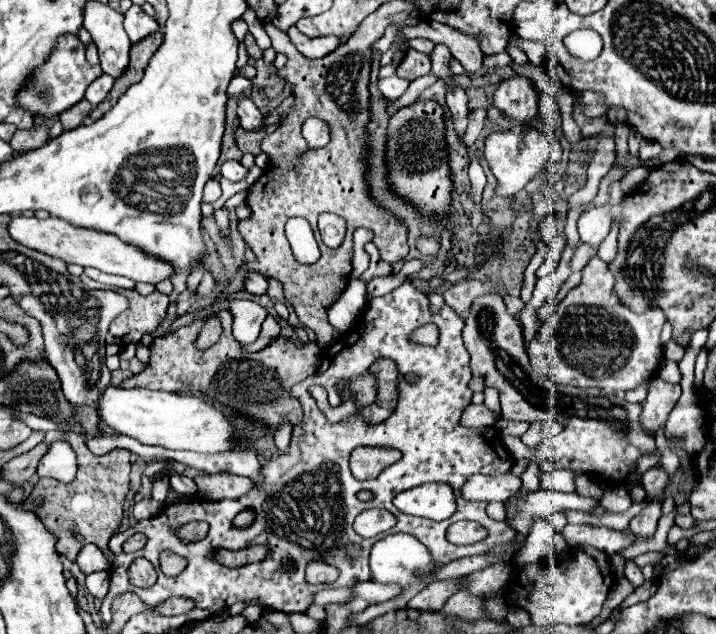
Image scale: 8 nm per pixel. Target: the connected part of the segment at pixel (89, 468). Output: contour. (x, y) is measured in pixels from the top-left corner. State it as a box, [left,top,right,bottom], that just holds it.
[22,432,130,560]

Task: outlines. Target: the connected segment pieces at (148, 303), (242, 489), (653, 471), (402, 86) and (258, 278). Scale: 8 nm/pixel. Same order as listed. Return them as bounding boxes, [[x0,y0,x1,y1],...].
[[106,290,168,342],[194,474,254,500],[642,464,668,494],[380,74,410,100],[246,272,268,296]]

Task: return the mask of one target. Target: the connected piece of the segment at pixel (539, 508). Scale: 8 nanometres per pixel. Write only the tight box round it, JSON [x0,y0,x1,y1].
[506,490,600,534]

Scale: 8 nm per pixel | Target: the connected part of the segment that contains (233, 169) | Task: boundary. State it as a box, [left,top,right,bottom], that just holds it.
[220,160,246,180]

